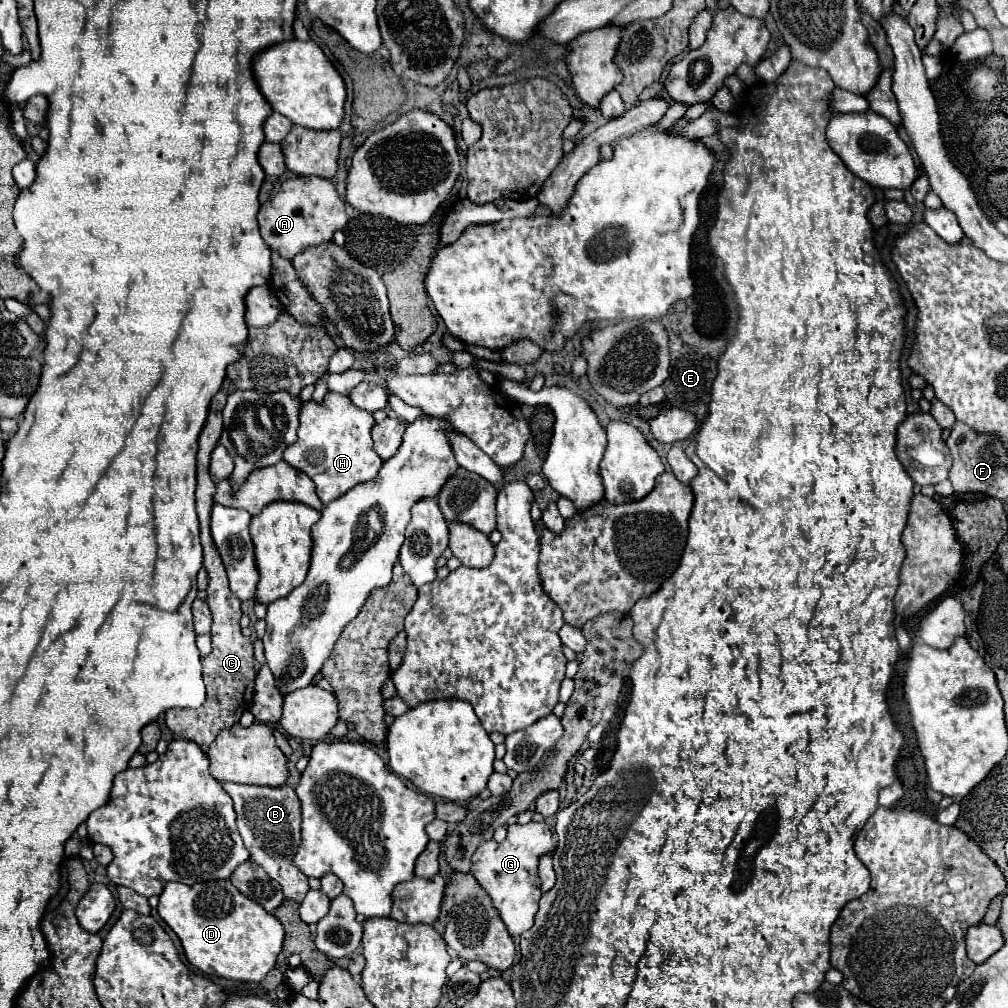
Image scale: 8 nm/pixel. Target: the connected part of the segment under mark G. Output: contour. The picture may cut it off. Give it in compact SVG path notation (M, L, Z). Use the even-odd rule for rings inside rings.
M545 822L513 824L507 828L507 838L497 844L495 840L481 842L471 858L471 874L479 886L489 894L493 906L497 908L501 920L505 922L511 936L519 936L533 926L533 918L539 908L541 880L537 874L537 860L541 854L555 850L555 838Z

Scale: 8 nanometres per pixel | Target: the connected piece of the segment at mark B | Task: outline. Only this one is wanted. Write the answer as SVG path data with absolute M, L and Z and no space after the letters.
M223 782L223 788L233 800L237 812L237 828L245 842L245 848L251 854L251 860L265 868L265 872L277 880L283 888L285 898L295 902L303 902L309 892L307 876L293 866L293 854L297 854L297 846L301 842L301 802L297 802L297 794L291 786L271 788L271 786L249 786Z

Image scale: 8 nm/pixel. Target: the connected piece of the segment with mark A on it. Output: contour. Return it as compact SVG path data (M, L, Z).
M295 176L285 180L281 190L269 202L261 204L257 220L265 244L287 260L293 260L293 256L309 246L333 240L333 234L347 226L345 202L339 198L331 180L317 176Z

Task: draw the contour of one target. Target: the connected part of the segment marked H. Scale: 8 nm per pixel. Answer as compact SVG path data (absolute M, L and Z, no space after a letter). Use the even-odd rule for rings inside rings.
M327 392L323 402L301 402L297 442L285 448L283 460L313 480L323 506L327 506L353 486L373 480L383 466L383 460L373 450L373 424L375 420L369 412L353 406L353 402L341 394Z

